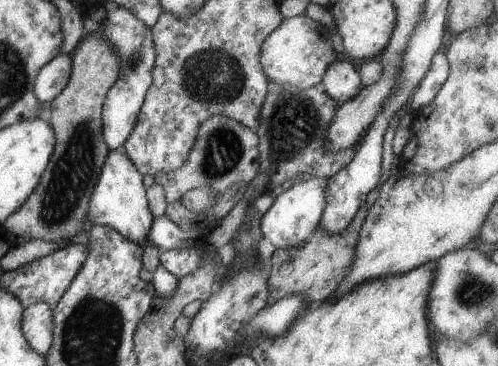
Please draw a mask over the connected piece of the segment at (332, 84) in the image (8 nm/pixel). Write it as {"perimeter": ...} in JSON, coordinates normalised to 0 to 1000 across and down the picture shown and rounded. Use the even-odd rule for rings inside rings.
{"perimeter":[[[695,164],[669,167],[651,197],[643,232],[681,287],[715,265],[733,238],[721,194]]]}

